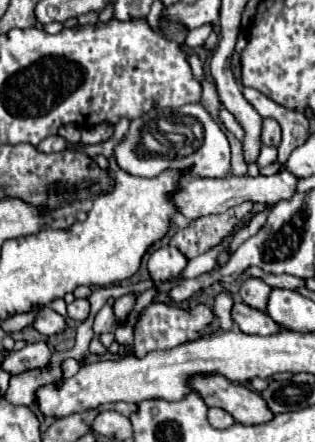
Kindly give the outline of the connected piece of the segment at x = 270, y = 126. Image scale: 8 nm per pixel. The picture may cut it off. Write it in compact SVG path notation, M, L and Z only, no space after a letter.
M273 118L263 120L261 140L263 140L265 146L279 146L279 142L281 142L281 126L279 126L277 120L273 120Z

